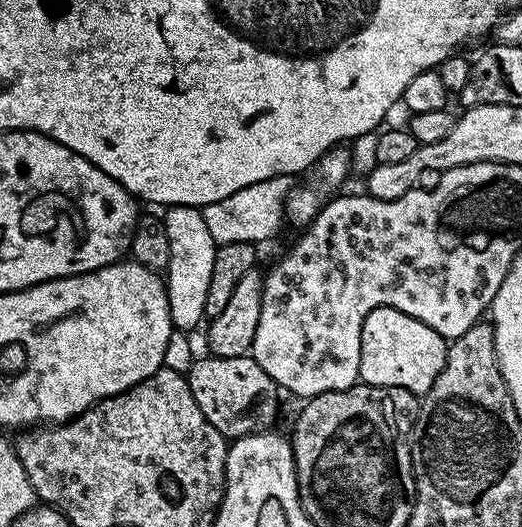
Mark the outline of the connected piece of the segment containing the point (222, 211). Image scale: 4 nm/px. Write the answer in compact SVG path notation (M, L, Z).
M278 175L260 183L249 185L245 189L237 189L225 201L213 201L208 207L202 208L205 225L209 225L209 234L216 245L224 243L253 243L262 245L266 239L271 239L285 223L283 206L287 194L293 186L292 176Z

